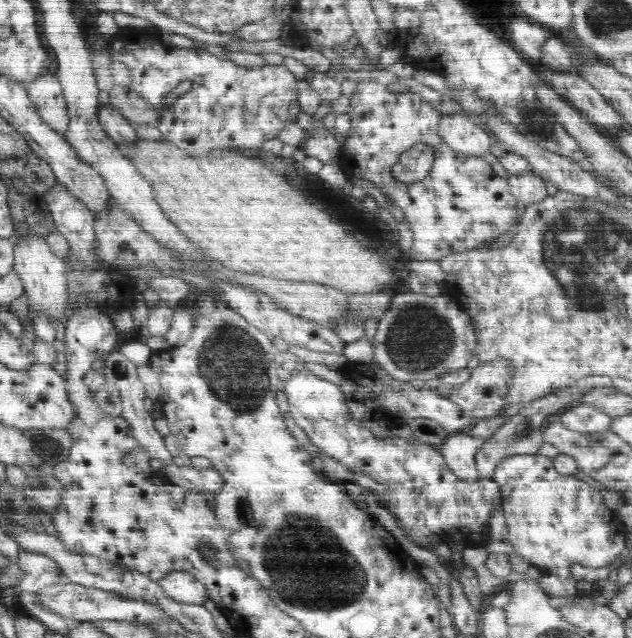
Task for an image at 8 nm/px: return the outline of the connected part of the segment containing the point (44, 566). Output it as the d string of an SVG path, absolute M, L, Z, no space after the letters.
M23 552L19 555L19 563L24 575L18 583L17 595L21 591L37 593L40 588L64 581L64 575L54 559L42 553Z

